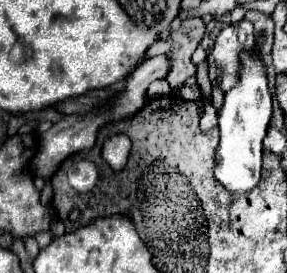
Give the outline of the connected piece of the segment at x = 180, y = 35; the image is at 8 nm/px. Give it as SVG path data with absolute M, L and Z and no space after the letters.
M188 17L182 21L178 31L170 31L168 37L172 39L172 49L168 51L170 57L170 73L166 81L170 83L172 91L192 75L196 75L196 67L190 61L194 49L200 45L204 35L204 21L200 17Z

